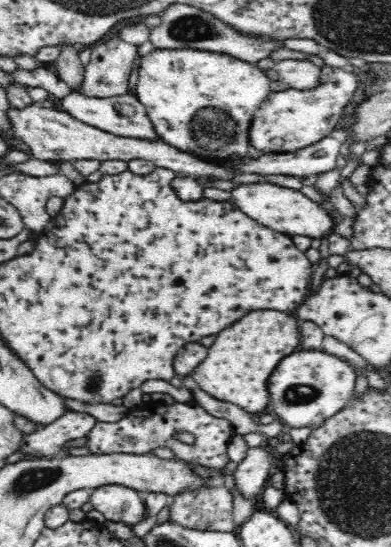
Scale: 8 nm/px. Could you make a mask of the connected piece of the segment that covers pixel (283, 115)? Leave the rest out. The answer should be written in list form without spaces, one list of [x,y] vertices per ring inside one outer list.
[[[327,64],[321,67],[320,83],[311,90],[297,90],[288,88],[281,92],[273,93],[269,99],[269,103],[265,103],[253,117],[253,125],[249,129],[249,141],[253,147],[252,150],[258,153],[291,153],[291,151],[297,151],[297,149],[303,149],[321,141],[324,137],[327,137],[331,131],[337,127],[343,108],[349,105],[349,101],[353,97],[353,93],[358,91],[358,78],[348,68],[333,68]]]

